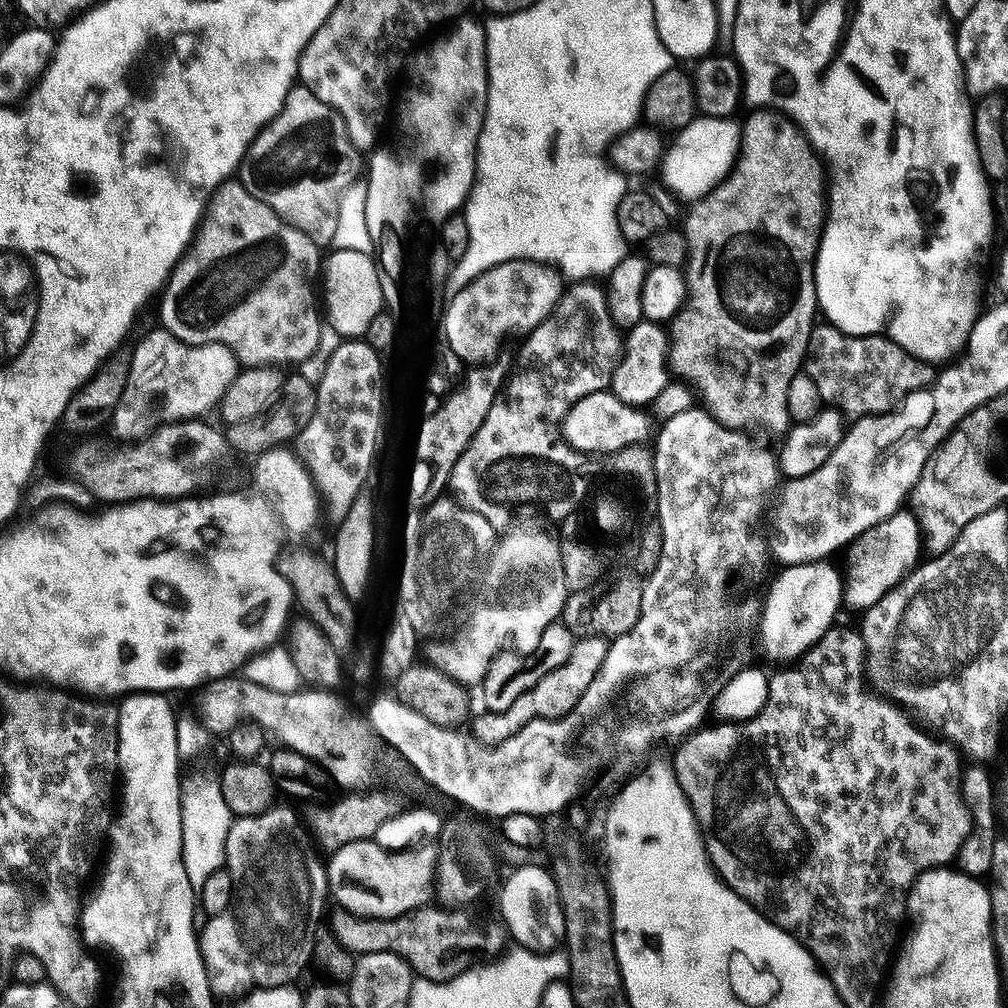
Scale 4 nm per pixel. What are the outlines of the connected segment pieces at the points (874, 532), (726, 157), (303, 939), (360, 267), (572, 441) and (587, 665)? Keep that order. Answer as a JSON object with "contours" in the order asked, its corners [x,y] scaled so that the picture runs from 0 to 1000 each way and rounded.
{"contours":[[[[894,506],[871,518],[862,528],[858,528],[851,537],[853,548],[845,552],[845,557],[839,563],[837,576],[837,599],[840,602],[860,605],[875,594],[880,587],[892,579],[914,555],[915,529],[913,519],[904,506]]],[[[692,113],[685,122],[670,132],[671,140],[666,141],[658,154],[658,158],[653,164],[653,171],[659,174],[660,183],[673,193],[683,197],[683,200],[695,198],[711,187],[715,181],[721,177],[724,164],[729,160],[734,152],[734,136],[736,127],[733,122],[729,123],[729,118],[721,115],[699,115]]],[[[274,796],[251,810],[235,810],[231,813],[223,831],[223,849],[221,856],[221,860],[226,862],[226,866],[230,872],[230,894],[228,895],[228,899],[224,899],[224,903],[220,903],[220,907],[205,910],[196,925],[198,945],[202,951],[206,973],[208,974],[211,985],[213,985],[215,989],[221,990],[221,988],[230,988],[229,990],[237,990],[249,984],[252,980],[275,980],[280,976],[289,977],[301,966],[302,959],[305,958],[306,952],[308,956],[308,953],[311,951],[310,943],[313,938],[313,927],[318,924],[319,921],[317,912],[321,909],[321,896],[326,896],[327,893],[325,863],[322,854],[320,852],[317,854],[317,849],[313,846],[313,840],[314,841],[314,838],[312,836],[312,830],[309,824],[304,820],[299,807],[297,810],[286,798],[277,798],[277,796]]],[[[331,246],[317,260],[319,264],[319,296],[321,298],[321,317],[324,323],[342,336],[357,335],[369,313],[378,309],[380,294],[371,271],[366,253],[360,249]]],[[[605,387],[581,391],[581,395],[571,399],[560,416],[560,438],[574,448],[584,450],[610,450],[619,443],[639,440],[649,429],[648,414],[639,409],[642,408],[638,404],[617,399],[617,395]]],[[[586,629],[579,631],[572,634],[562,658],[559,658],[554,665],[548,665],[546,669],[542,669],[533,681],[527,683],[522,688],[518,688],[518,691],[514,692],[514,696],[510,697],[506,703],[498,706],[482,704],[478,708],[473,707],[466,718],[466,725],[471,733],[478,735],[480,739],[494,739],[510,731],[528,714],[556,713],[562,707],[567,706],[569,700],[576,694],[577,688],[584,684],[603,648],[604,636],[600,632]]]]}

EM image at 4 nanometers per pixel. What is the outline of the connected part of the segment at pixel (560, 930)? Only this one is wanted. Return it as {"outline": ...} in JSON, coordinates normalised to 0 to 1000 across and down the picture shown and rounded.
{"outline":[[[531,855],[518,857],[507,862],[504,875],[496,887],[496,909],[503,928],[513,938],[528,944],[547,944],[560,937],[560,904],[556,884],[547,864],[535,861]]]}

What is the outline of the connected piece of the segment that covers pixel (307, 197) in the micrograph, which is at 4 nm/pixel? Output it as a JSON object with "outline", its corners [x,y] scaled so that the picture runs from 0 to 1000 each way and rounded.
{"outline":[[[291,85],[287,87],[274,115],[247,140],[236,162],[236,182],[249,194],[256,196],[256,200],[266,204],[276,216],[311,236],[317,236],[321,229],[322,233],[330,225],[333,201],[343,185],[359,171],[358,150],[345,142],[344,138],[329,135],[329,119],[331,123],[329,108],[323,106],[308,88]]]}

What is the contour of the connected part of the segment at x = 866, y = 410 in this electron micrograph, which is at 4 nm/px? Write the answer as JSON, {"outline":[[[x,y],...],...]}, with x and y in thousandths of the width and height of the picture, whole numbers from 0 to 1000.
{"outline":[[[817,319],[806,326],[806,334],[802,340],[802,351],[798,354],[797,368],[808,375],[808,383],[812,383],[814,398],[824,404],[832,405],[841,415],[854,413],[870,413],[876,409],[884,409],[897,394],[907,387],[920,385],[927,376],[927,365],[924,361],[907,355],[895,343],[874,331],[872,333],[844,333],[835,327],[826,325]]]}

